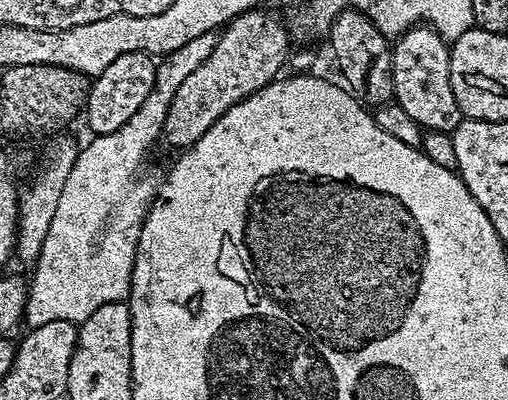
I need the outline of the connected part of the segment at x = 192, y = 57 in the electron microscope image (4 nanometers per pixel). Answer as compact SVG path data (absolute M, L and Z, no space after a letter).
M215 33L197 35L197 39L185 43L185 47L177 47L177 51L166 54L156 64L155 82L153 91L149 91L149 99L137 107L129 123L121 123L117 131L92 136L92 141L80 148L77 163L73 163L73 171L69 171L69 179L65 179L65 188L61 191L57 211L53 214L53 223L49 223L49 235L45 235L45 243L34 262L35 274L29 277L25 314L28 326L53 323L57 319L81 323L105 303L128 300L141 225L151 210L151 202L155 200L157 192L157 181L151 178L150 171L143 166L143 160L154 147L155 140L158 142L162 138L167 105L173 95L177 95L177 87L181 87L182 81L197 71L205 59L209 59L215 39Z

